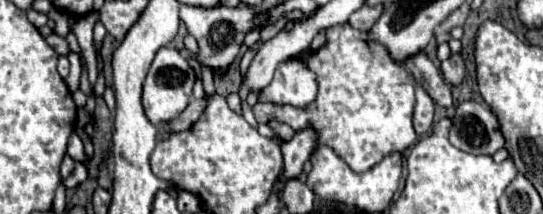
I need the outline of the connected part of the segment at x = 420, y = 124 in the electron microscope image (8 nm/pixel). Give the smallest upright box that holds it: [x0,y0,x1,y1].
[413,83,435,135]

